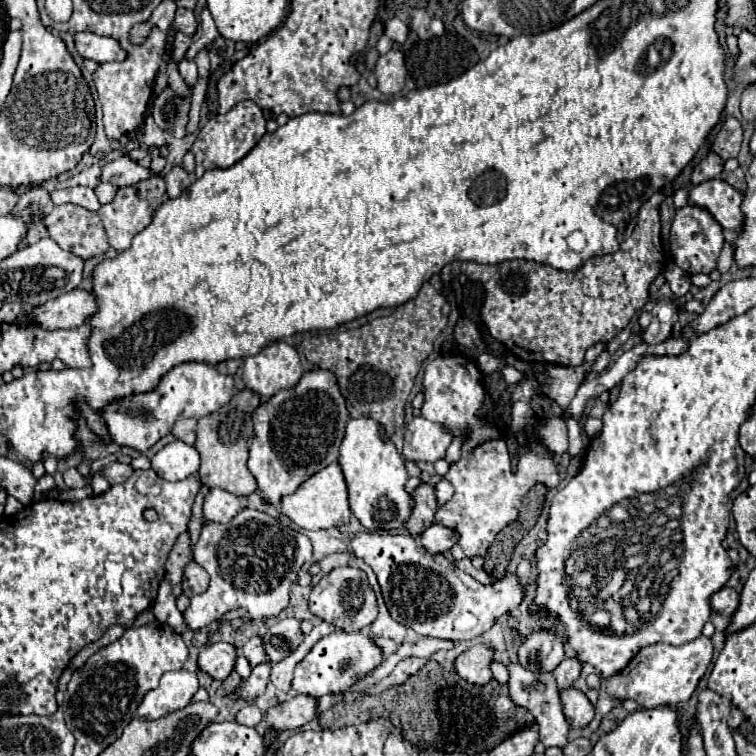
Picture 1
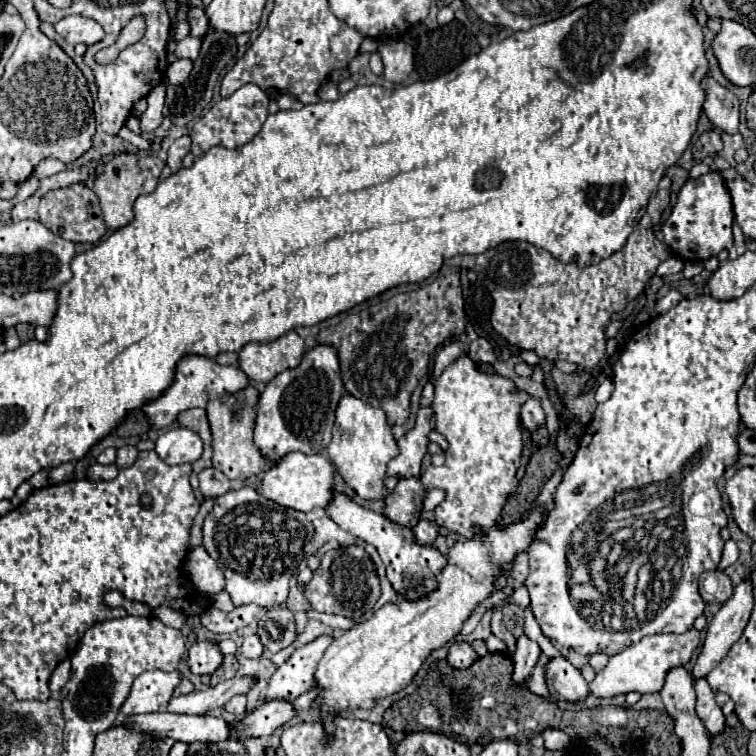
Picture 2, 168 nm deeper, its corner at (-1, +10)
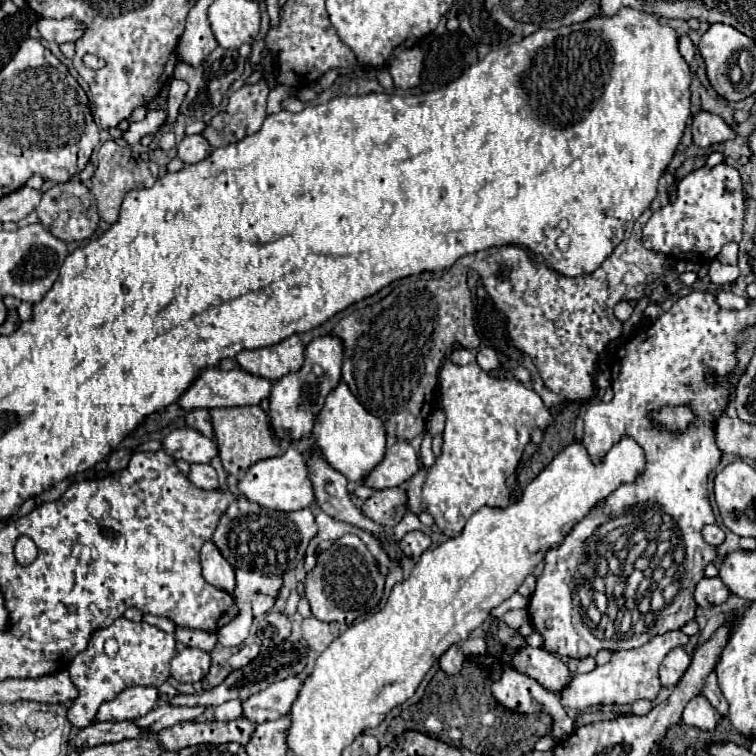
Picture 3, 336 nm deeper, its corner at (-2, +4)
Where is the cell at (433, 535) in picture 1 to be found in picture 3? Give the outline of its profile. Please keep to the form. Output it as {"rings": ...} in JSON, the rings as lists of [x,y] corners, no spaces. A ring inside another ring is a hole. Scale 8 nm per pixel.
{"rings":[[[407,532],[401,538],[401,552],[411,560],[417,560],[429,546],[431,546],[431,538],[423,532]]]}

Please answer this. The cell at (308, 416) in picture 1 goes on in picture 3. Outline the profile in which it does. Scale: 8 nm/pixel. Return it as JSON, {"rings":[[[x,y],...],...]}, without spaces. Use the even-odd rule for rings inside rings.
{"rings":[[[319,336],[307,344],[305,364],[301,366],[301,370],[285,374],[273,384],[269,396],[269,406],[271,406],[269,418],[277,438],[285,438],[287,442],[311,438],[315,414],[325,404],[329,390],[333,390],[333,386],[337,386],[337,382],[341,380],[341,362],[343,362],[341,340],[337,336]]]}

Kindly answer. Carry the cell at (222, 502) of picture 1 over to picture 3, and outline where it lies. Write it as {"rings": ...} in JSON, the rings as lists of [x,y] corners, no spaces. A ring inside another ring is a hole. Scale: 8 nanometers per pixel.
{"rings":[[[191,464],[187,478],[203,490],[215,490],[217,488],[217,472],[211,464]]]}

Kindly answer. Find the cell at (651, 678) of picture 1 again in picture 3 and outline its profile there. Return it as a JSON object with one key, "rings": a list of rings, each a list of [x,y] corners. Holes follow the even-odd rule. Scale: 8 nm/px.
{"rings":[[[673,630],[661,636],[653,636],[647,644],[633,648],[633,650],[619,650],[613,652],[613,660],[605,666],[597,666],[593,672],[587,674],[573,674],[569,684],[559,692],[559,700],[565,708],[585,710],[589,706],[599,704],[633,704],[639,698],[655,700],[661,688],[659,682],[659,664],[665,658],[665,654],[673,646],[685,646],[689,642],[689,636],[685,636],[681,630]]]}

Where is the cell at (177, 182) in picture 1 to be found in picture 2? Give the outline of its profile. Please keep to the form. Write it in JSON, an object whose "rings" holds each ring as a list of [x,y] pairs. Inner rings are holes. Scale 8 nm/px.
{"rings":[[[182,136],[182,138],[178,138],[172,146],[170,146],[170,150],[168,150],[168,160],[166,160],[166,164],[170,166],[170,170],[176,174],[178,170],[182,170],[182,158],[190,152],[190,138],[188,136]]]}

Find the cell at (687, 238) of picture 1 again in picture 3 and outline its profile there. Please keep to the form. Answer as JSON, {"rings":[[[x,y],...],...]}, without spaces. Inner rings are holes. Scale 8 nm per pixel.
{"rings":[[[717,164],[713,168],[703,166],[687,174],[677,186],[677,200],[657,210],[643,226],[643,244],[659,254],[675,260],[691,260],[705,264],[713,260],[727,242],[741,240],[745,214],[745,194],[737,168],[729,164]]]}

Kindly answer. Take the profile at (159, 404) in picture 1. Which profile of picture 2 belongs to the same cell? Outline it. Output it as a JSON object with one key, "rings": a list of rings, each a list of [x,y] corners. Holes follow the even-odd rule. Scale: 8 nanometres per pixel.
{"rings":[[[188,354],[184,356],[178,364],[176,364],[176,372],[174,372],[174,382],[154,400],[146,402],[140,410],[144,412],[144,416],[148,418],[150,426],[154,430],[166,428],[170,426],[176,416],[184,410],[190,408],[206,408],[208,400],[232,394],[240,388],[244,388],[248,384],[248,378],[244,376],[244,372],[238,366],[222,366],[218,362],[214,362],[208,356],[198,356],[198,354]]]}

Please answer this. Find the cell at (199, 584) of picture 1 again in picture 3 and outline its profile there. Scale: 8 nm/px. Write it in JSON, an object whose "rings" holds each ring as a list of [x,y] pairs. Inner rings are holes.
{"rings":[[[207,540],[201,548],[201,566],[203,566],[203,576],[209,584],[233,592],[237,582],[235,582],[235,570],[233,566],[221,556],[219,548]]]}

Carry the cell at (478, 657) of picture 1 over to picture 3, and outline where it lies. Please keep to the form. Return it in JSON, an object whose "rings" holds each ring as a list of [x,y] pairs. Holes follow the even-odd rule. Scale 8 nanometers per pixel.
{"rings":[[[453,644],[445,654],[443,658],[439,658],[439,666],[443,668],[443,672],[447,674],[457,674],[457,670],[461,670],[461,664],[463,664],[465,656],[461,652],[461,646]]]}

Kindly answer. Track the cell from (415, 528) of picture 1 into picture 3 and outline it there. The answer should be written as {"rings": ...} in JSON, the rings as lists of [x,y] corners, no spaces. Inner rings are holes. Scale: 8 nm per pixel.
{"rings":[[[397,486],[397,488],[383,488],[383,490],[375,490],[375,494],[371,498],[367,498],[363,502],[361,512],[367,518],[373,518],[373,522],[377,522],[379,526],[395,526],[405,510],[405,488]]]}

